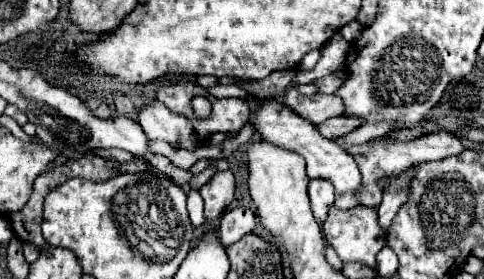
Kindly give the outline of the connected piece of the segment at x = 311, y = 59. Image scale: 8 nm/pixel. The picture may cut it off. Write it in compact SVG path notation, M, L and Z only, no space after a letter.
M312 50L312 52L308 52L308 54L304 56L304 60L300 62L300 66L296 68L296 72L308 72L308 70L312 70L312 68L316 66L318 58L320 58L320 50Z

